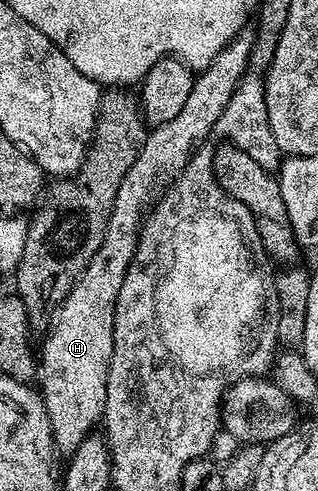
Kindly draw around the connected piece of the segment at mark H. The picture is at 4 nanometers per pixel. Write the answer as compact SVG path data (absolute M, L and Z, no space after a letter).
M242 30L207 67L200 69L199 75L193 81L193 89L187 97L183 110L171 118L171 122L163 122L148 129L141 153L131 162L131 170L123 174L119 182L119 194L115 198L115 206L111 210L111 218L107 222L107 230L103 234L103 242L99 250L95 250L95 258L83 270L77 285L65 295L65 301L57 305L48 321L49 333L45 336L45 345L39 348L39 391L47 406L47 418L51 418L53 442L65 454L72 454L88 436L94 435L93 428L102 423L107 402L107 374L111 366L113 353L113 319L115 318L115 302L119 298L119 290L123 286L123 278L133 261L137 249L137 237L141 235L141 226L147 213L161 199L167 185L180 176L181 171L189 165L193 153L198 151L201 139L212 133L215 122L219 122L219 114L231 100L231 94L239 86L249 68L249 55L253 52L254 33Z

